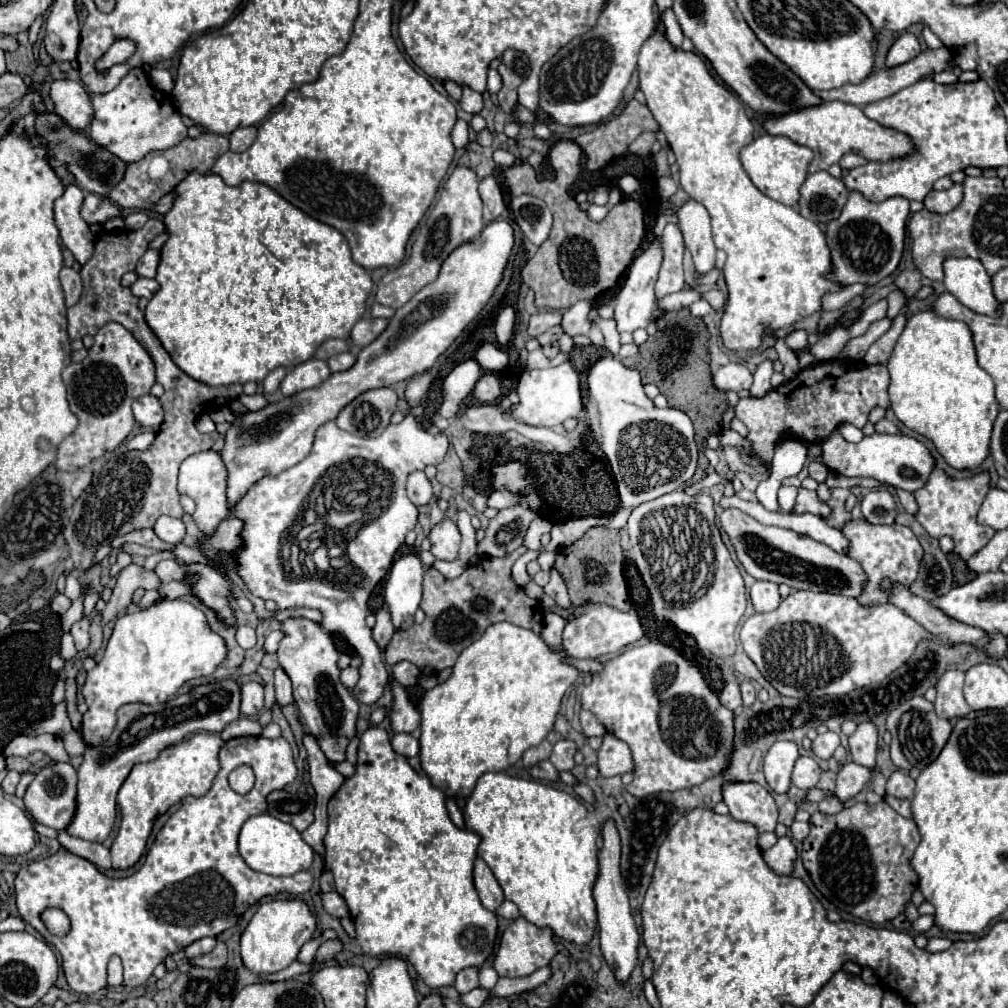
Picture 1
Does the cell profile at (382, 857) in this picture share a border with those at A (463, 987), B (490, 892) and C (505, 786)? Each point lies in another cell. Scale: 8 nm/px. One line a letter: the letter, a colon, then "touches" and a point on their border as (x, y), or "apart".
A: touches (462, 970)
B: touches (476, 888)
C: touches (479, 838)

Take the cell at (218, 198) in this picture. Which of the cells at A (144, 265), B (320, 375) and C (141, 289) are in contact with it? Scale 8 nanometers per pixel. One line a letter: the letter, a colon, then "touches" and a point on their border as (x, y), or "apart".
A: touches (158, 264)
B: touches (301, 363)
C: touches (158, 288)

